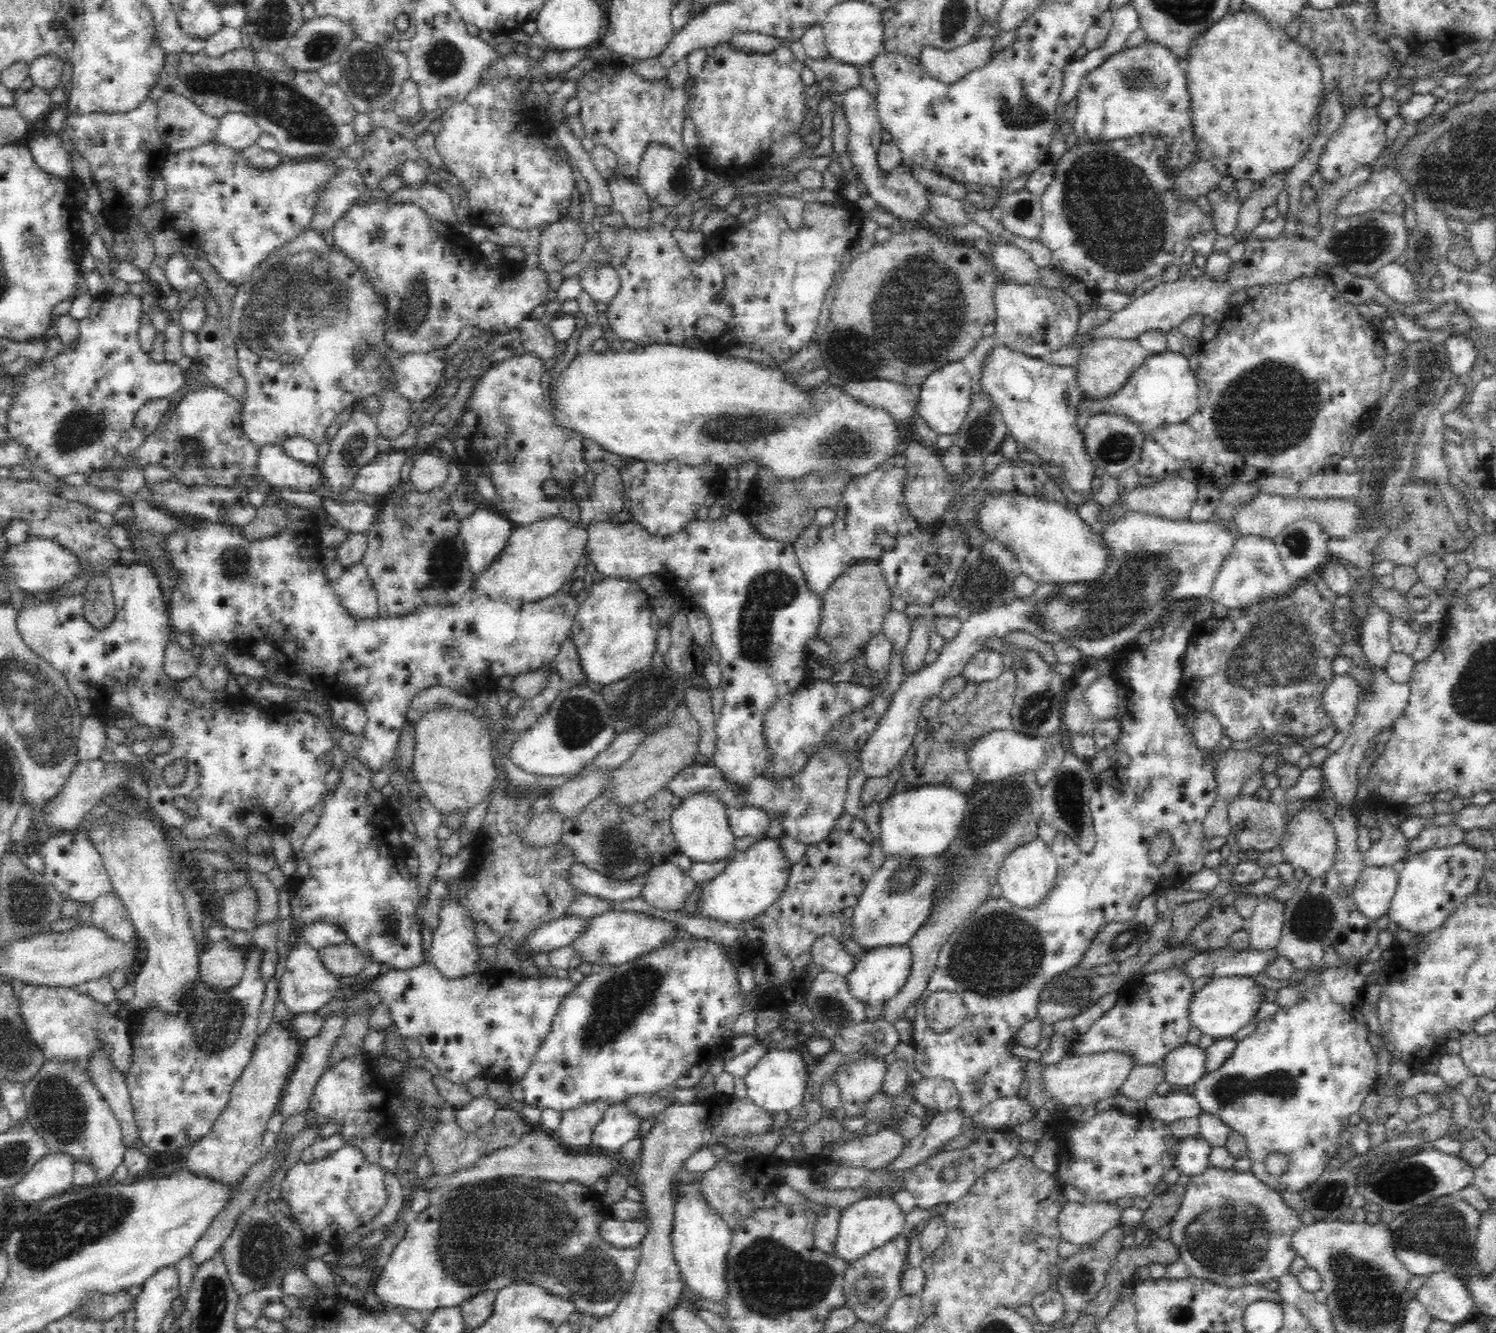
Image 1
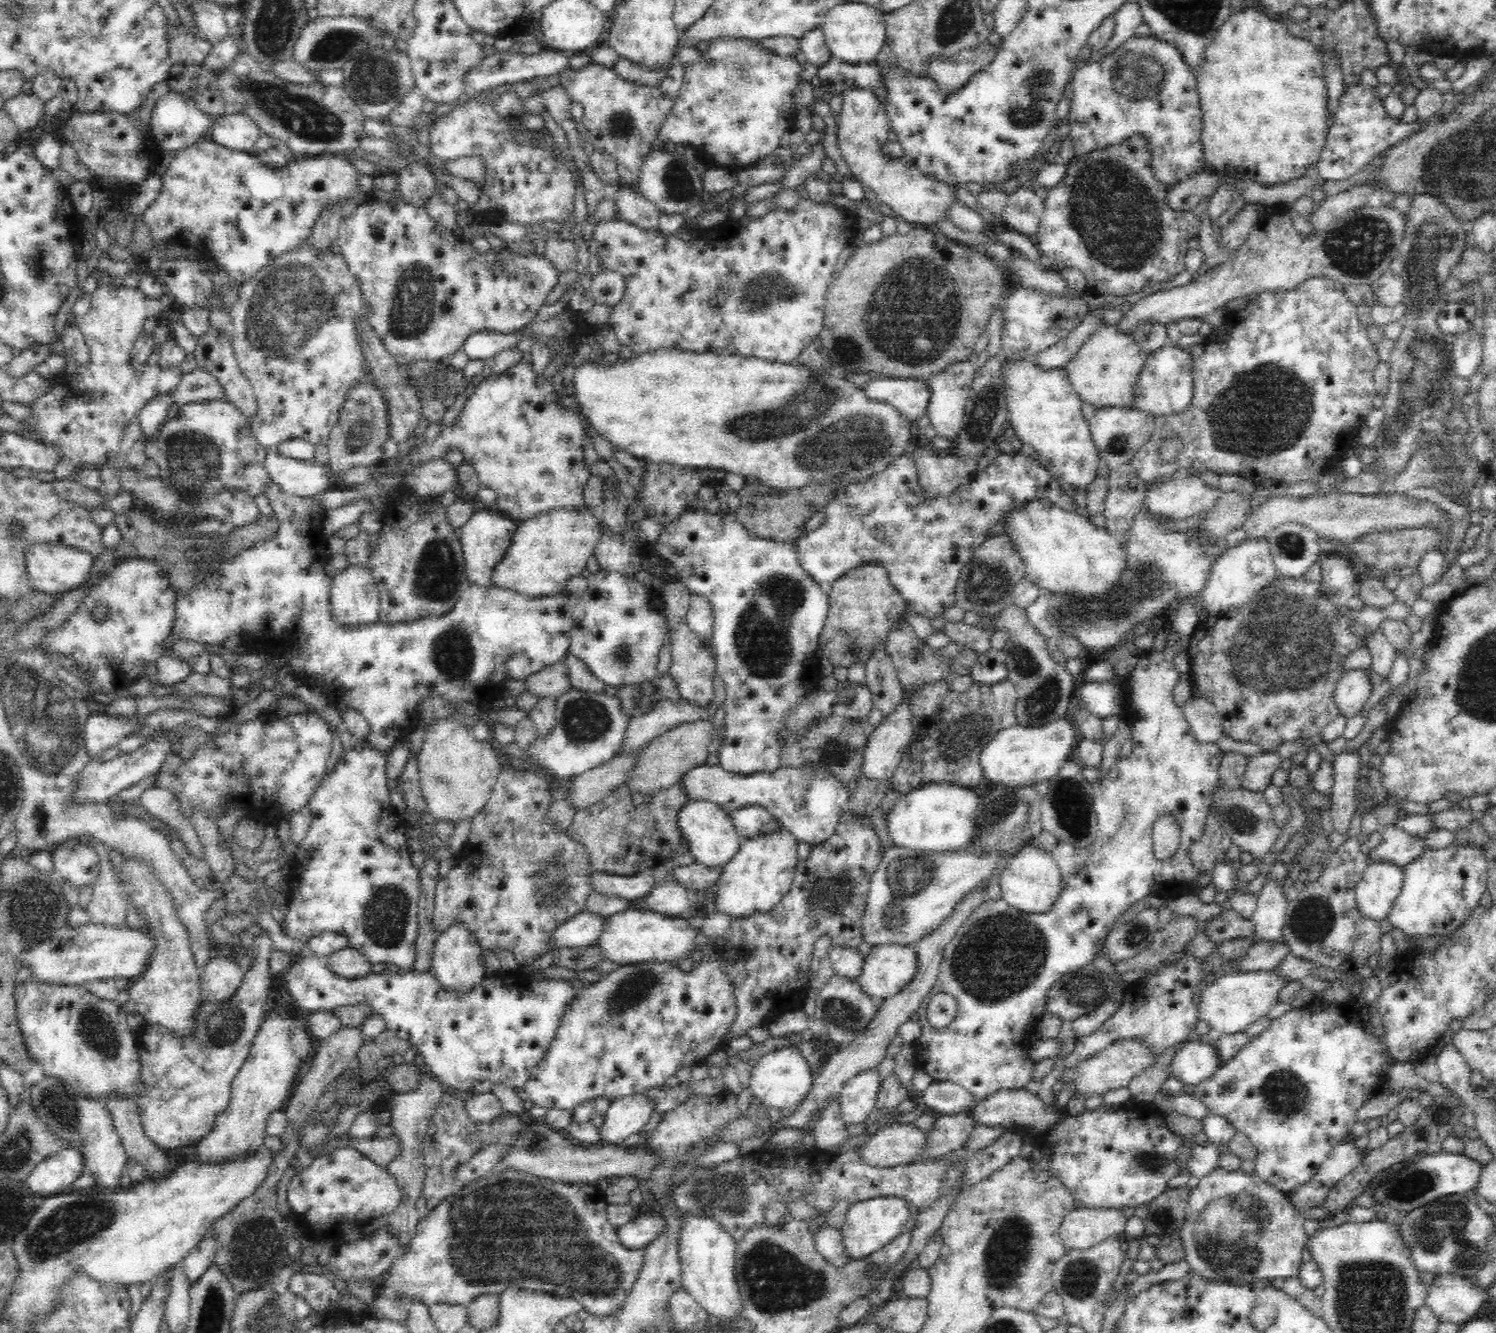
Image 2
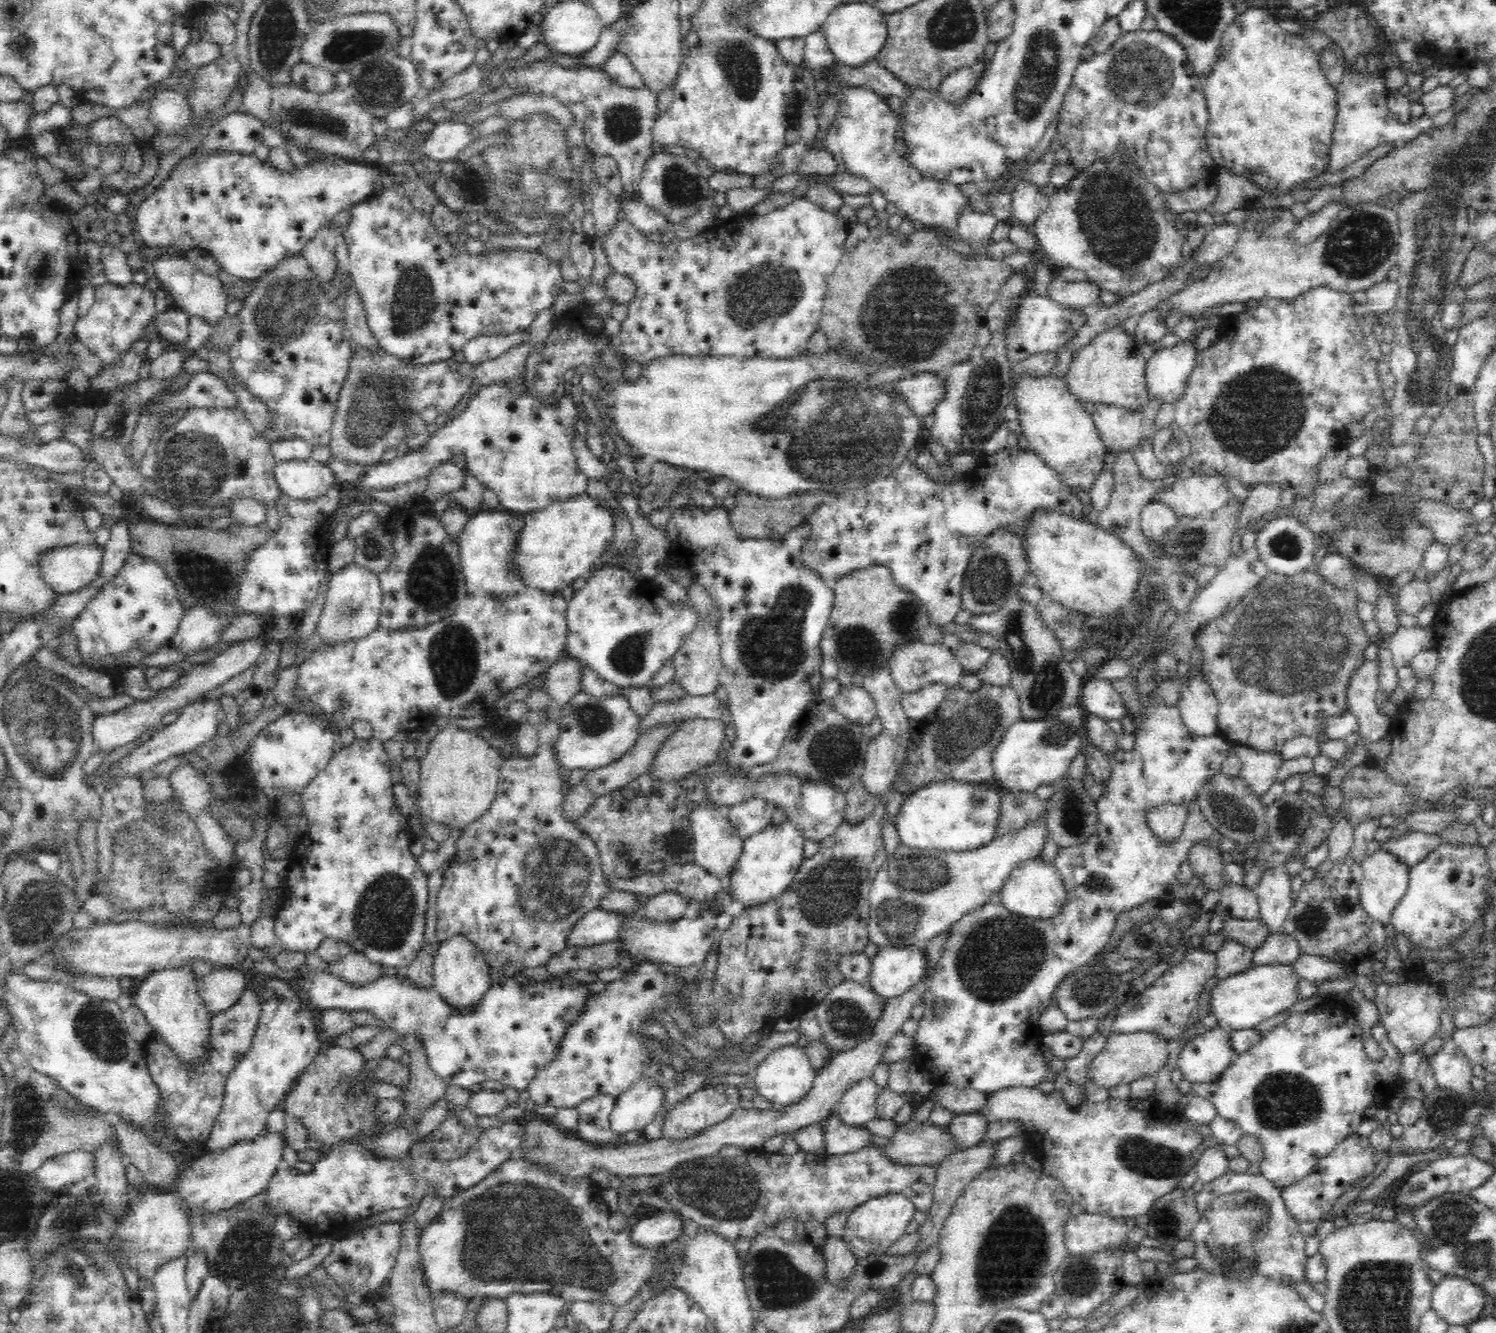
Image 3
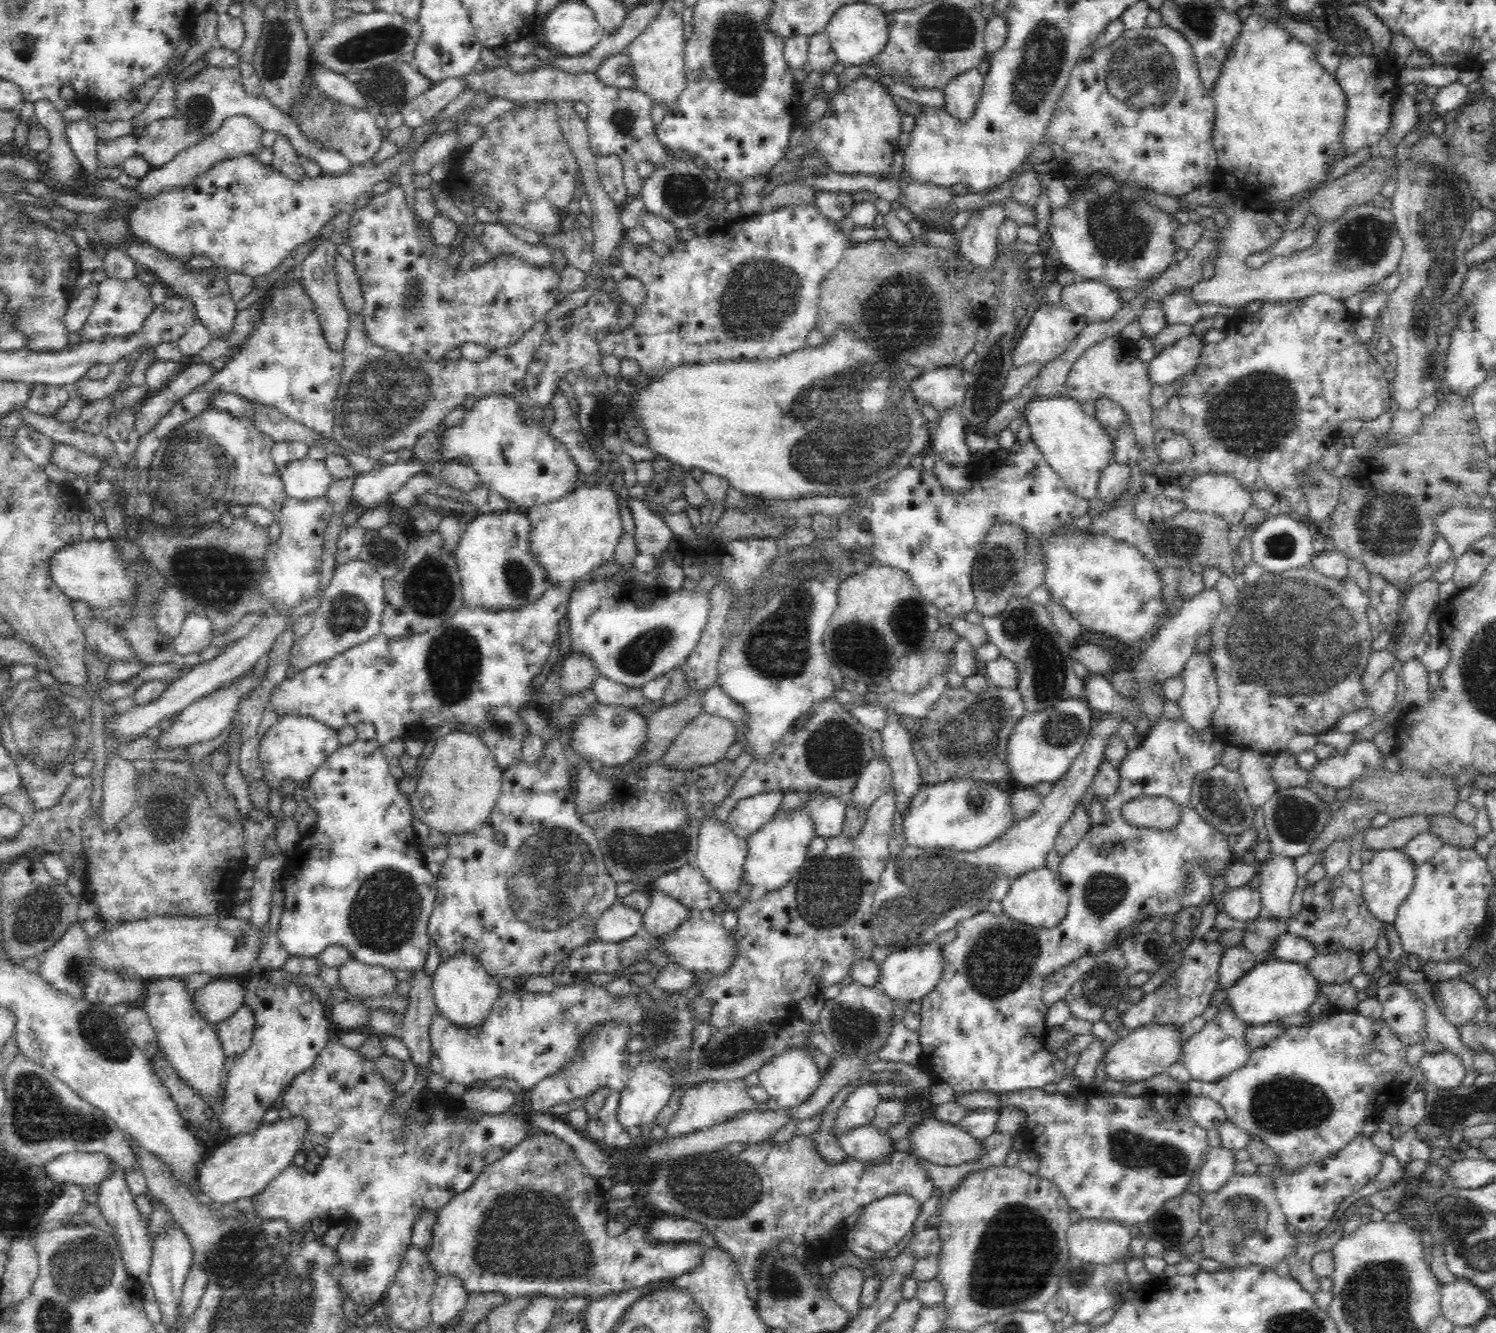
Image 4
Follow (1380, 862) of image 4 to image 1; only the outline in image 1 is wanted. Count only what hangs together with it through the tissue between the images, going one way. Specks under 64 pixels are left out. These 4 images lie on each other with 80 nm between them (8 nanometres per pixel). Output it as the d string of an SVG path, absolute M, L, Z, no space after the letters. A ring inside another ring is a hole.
M1389 866L1366 868L1354 888L1357 908L1369 918L1379 918L1387 913L1397 886L1397 873Z

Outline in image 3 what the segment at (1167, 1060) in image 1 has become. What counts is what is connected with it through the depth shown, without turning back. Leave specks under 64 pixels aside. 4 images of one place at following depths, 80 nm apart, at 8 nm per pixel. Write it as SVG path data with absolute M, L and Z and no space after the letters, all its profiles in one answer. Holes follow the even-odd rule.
M1215 1028L1185 1044L1175 1065L1184 1080L1191 1084L1214 1080L1216 1074L1230 1064L1235 1055L1226 1047L1226 1034Z

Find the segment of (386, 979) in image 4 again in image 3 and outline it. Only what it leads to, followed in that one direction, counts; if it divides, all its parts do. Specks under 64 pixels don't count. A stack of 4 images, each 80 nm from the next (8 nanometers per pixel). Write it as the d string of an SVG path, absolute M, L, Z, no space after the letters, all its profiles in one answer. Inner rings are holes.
M351 949L343 956L327 961L330 970L348 982L364 982L382 973L380 965L371 963L360 951Z

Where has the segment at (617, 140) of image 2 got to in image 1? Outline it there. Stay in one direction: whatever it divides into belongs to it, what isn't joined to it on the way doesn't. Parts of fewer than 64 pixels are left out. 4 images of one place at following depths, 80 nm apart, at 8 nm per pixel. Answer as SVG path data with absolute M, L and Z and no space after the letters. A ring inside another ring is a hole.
M610 63L597 64L591 72L580 75L576 95L579 96L578 114L585 136L591 138L594 144L602 142L612 149L615 172L635 178L642 152L646 144L654 140L666 142L674 150L691 158L693 154L688 151L682 139L682 125L689 100L685 83L672 84L667 72L662 76L644 76L637 70L637 65L624 64L614 71L614 82L610 82L613 72Z

